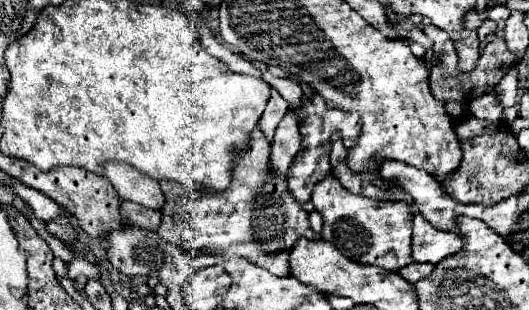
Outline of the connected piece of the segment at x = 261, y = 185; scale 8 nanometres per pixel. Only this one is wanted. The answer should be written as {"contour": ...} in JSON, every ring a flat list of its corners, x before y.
{"contour":[[259,126,251,134,251,150,239,154,233,170,233,186,221,194,187,192,179,182,161,182,165,206,157,234,185,250,203,254,221,254,223,258,247,258,255,262,259,256,289,252,299,238,313,238,309,214,287,192,287,178,267,172,271,144,265,140]]}

